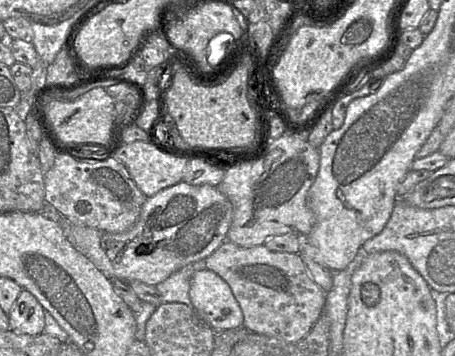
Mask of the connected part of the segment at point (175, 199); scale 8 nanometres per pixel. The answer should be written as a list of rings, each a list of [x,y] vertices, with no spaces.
[[[181,181],[147,197],[137,221],[123,233],[110,233],[83,224],[74,224],[65,218],[62,220],[62,228],[70,243],[109,278],[136,280],[156,286],[174,272],[204,260],[218,249],[227,240],[232,216],[231,202],[217,187],[209,184],[192,185]]]

